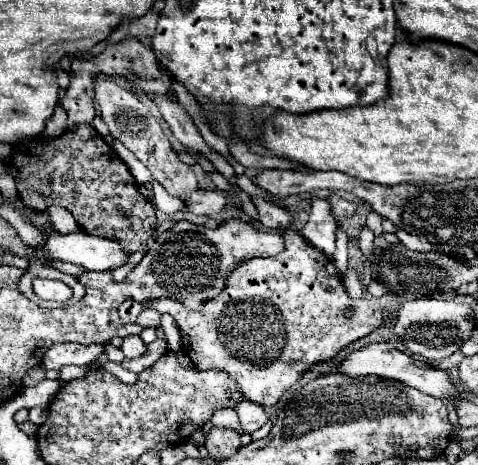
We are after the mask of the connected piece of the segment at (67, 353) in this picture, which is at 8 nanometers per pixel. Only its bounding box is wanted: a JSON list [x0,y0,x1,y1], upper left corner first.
[42,342,104,370]

